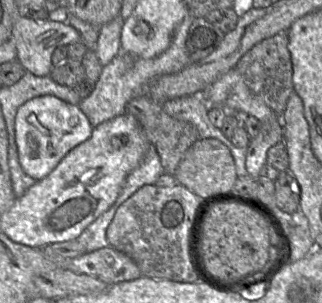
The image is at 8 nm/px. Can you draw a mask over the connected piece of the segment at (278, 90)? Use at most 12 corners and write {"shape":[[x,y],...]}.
{"shape":[[287,32],[254,45],[235,66],[276,115],[294,91]]}

